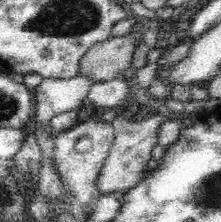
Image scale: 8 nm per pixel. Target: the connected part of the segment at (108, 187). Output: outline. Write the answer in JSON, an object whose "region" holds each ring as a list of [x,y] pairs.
{"region":[[[151,113],[137,122],[127,120],[126,115],[119,114],[112,121],[115,134],[113,147],[96,179],[99,196],[103,193],[113,193],[113,191],[124,194],[139,183],[147,172],[146,167],[149,159],[152,158],[152,150],[157,145],[157,132],[164,121],[166,121],[165,116],[159,113]]]}

